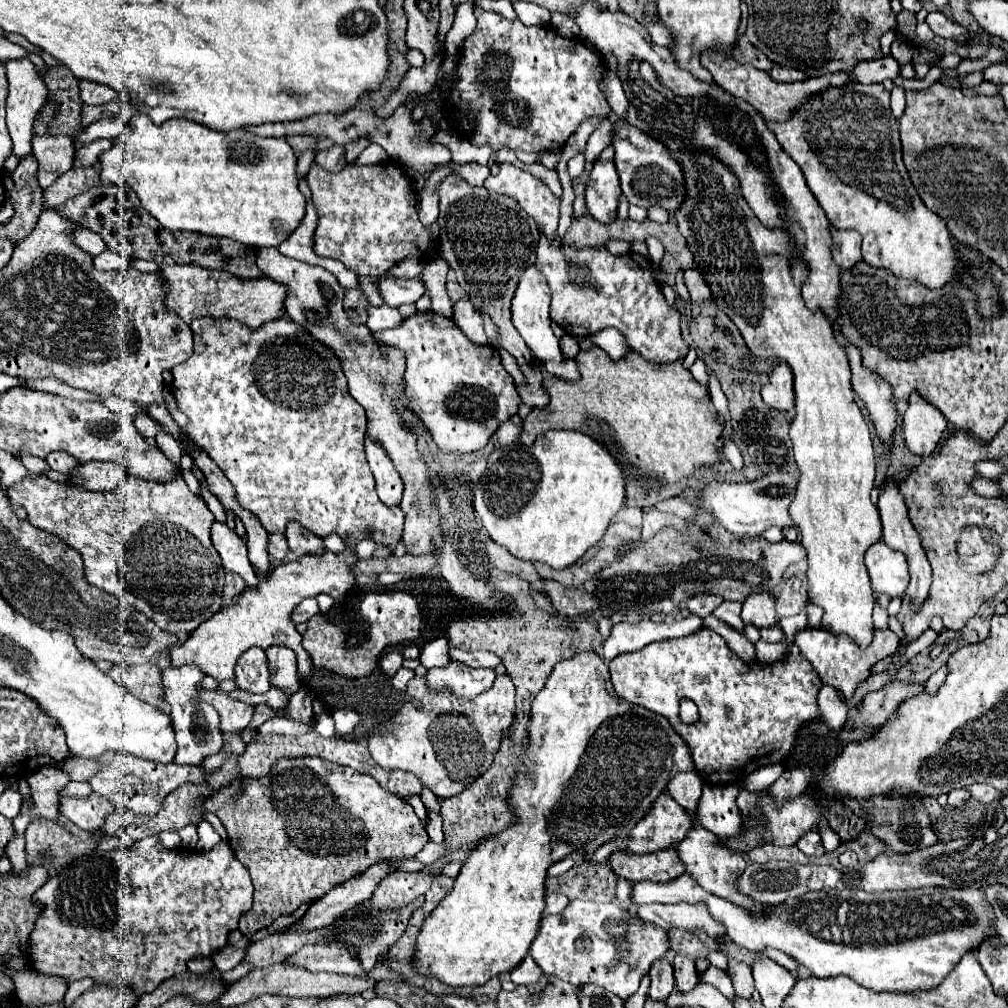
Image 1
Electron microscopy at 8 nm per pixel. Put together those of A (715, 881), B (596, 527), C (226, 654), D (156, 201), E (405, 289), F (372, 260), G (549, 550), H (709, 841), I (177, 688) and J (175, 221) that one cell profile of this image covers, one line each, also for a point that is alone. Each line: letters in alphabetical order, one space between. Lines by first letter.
A H
B G
C
D J
E
F
I

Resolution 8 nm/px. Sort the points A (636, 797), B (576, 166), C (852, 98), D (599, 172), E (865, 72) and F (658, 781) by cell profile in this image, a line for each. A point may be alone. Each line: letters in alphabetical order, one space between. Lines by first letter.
A F
B
C
D
E

